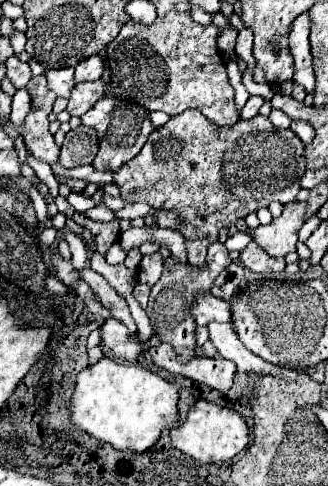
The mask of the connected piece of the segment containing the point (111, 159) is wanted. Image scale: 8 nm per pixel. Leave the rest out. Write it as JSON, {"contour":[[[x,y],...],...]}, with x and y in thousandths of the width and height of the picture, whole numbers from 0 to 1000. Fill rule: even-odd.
{"contour":[[[317,195],[317,204],[299,204],[293,216],[250,241],[250,253],[287,261],[299,274],[305,307],[280,335],[280,344],[293,352],[354,352],[366,340],[378,340],[409,319],[421,319],[421,311],[439,302],[451,278],[470,270],[470,257],[445,245],[445,233],[451,228],[439,228],[439,220],[427,220],[415,212],[390,212],[390,208]]]}

